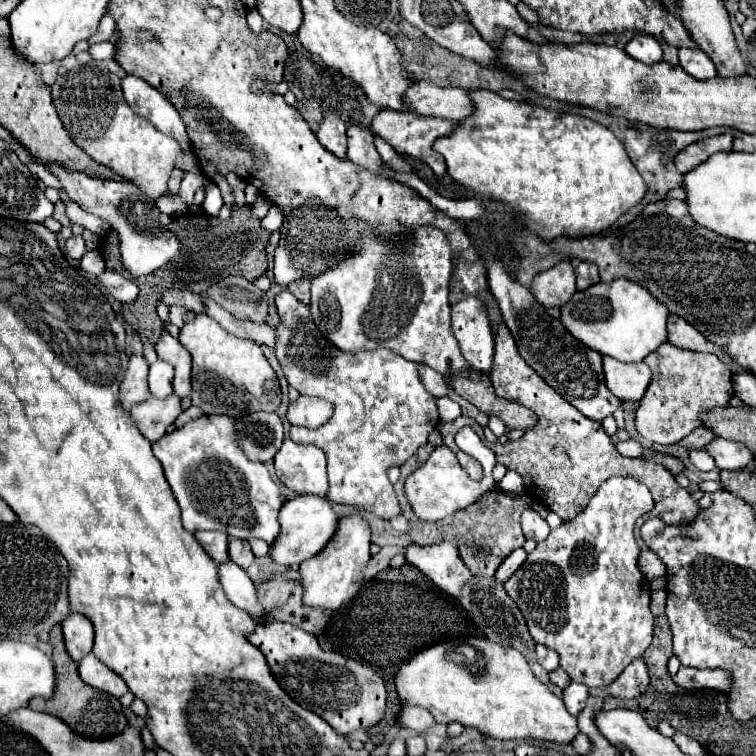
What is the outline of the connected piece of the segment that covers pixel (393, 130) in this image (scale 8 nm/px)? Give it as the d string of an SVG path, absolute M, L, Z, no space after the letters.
M381 109L369 127L375 135L379 135L381 139L385 139L397 153L401 155L409 155L413 159L423 161L425 165L429 165L433 169L435 175L445 175L445 161L439 153L433 151L433 141L441 135L447 135L455 129L455 121L447 121L447 119L437 119L437 117L419 117L413 115L409 111L395 111L395 109Z

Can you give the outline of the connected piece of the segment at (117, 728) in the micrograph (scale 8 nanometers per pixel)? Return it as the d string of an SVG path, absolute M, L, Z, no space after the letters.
M55 625L51 629L51 645L53 645L53 667L55 667L55 691L53 697L49 699L41 699L41 697L33 697L29 701L29 707L33 711L45 711L51 713L59 719L63 719L73 731L77 731L77 717L79 717L79 735L83 737L91 737L95 739L95 731L97 731L97 739L109 739L111 731L113 735L121 733L127 727L127 717L121 711L121 703L113 697L113 707L111 707L111 695L97 691L89 685L85 685L77 673L77 663L67 655L65 645L63 645L63 631L61 625Z

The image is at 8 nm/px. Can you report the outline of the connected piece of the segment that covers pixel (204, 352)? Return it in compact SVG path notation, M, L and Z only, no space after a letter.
M195 315L195 319L181 329L179 343L193 357L191 399L203 413L243 417L253 411L277 411L281 403L279 381L255 341L237 339L209 315Z

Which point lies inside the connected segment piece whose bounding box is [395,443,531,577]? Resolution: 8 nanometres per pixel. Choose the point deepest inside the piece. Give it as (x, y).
(489, 530)

